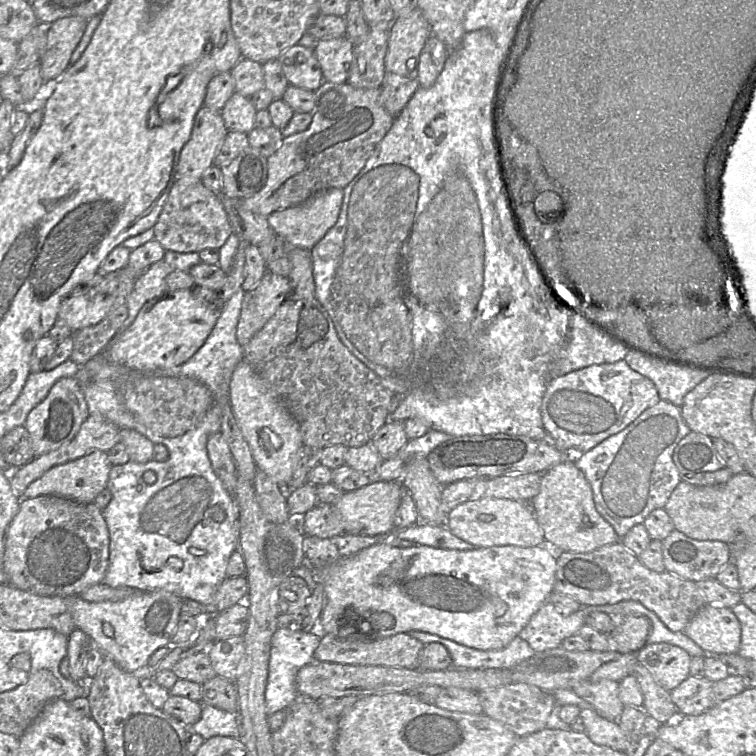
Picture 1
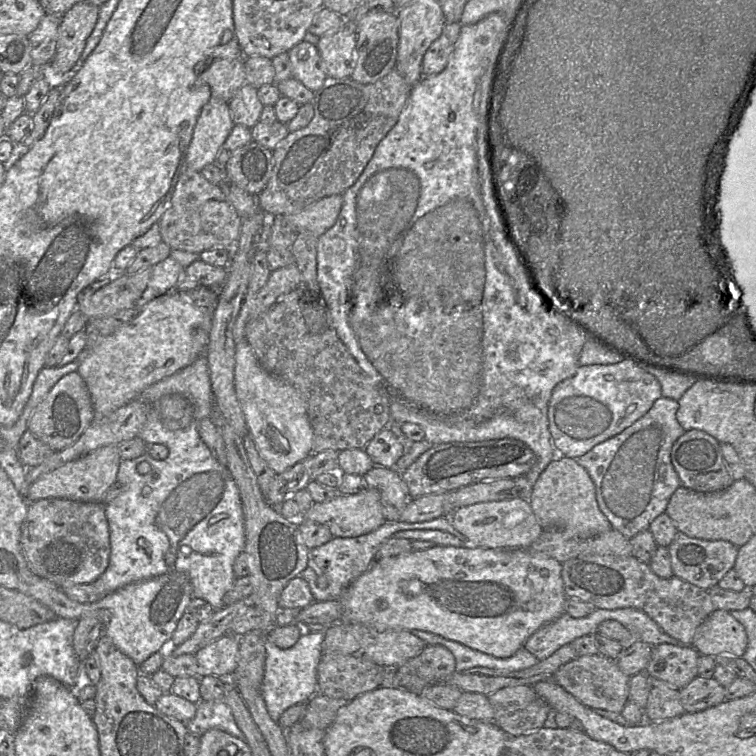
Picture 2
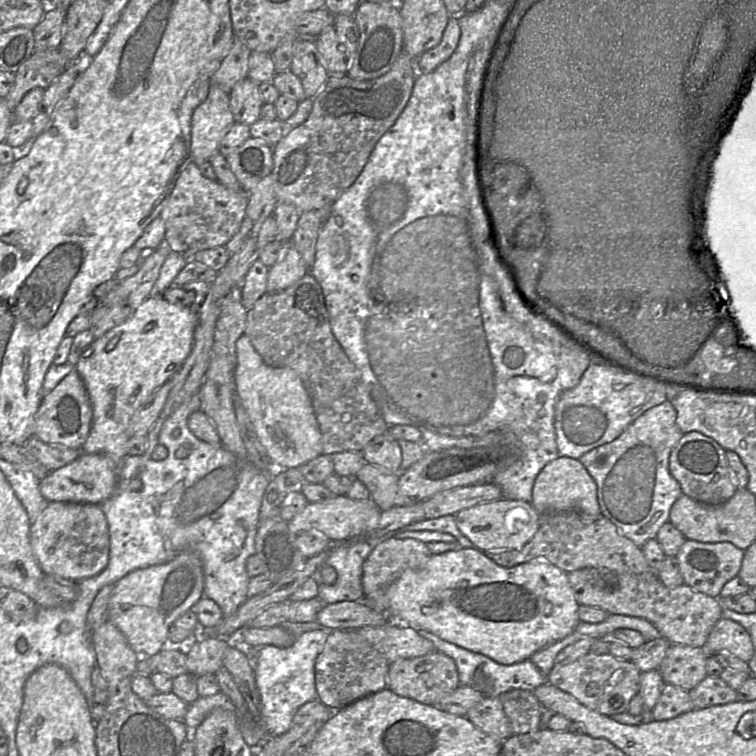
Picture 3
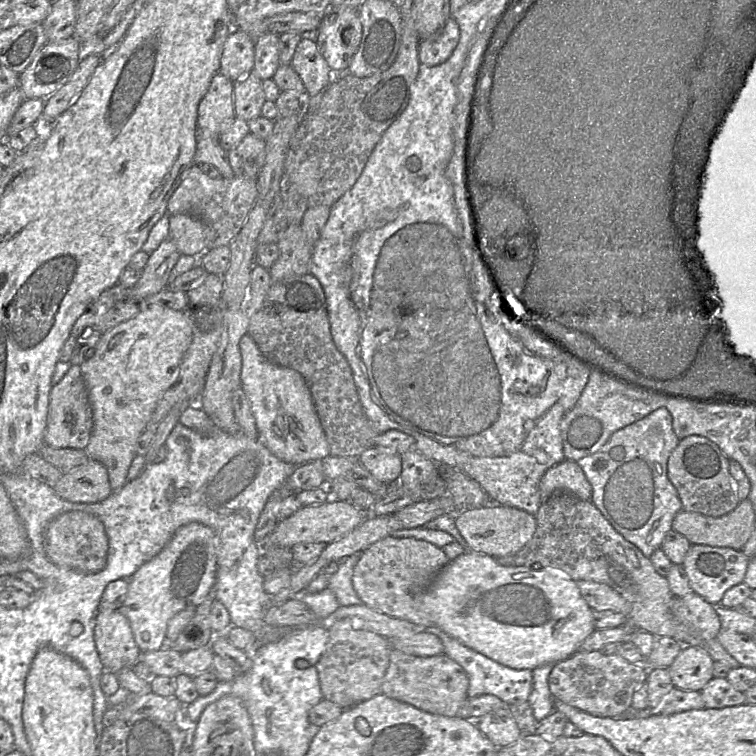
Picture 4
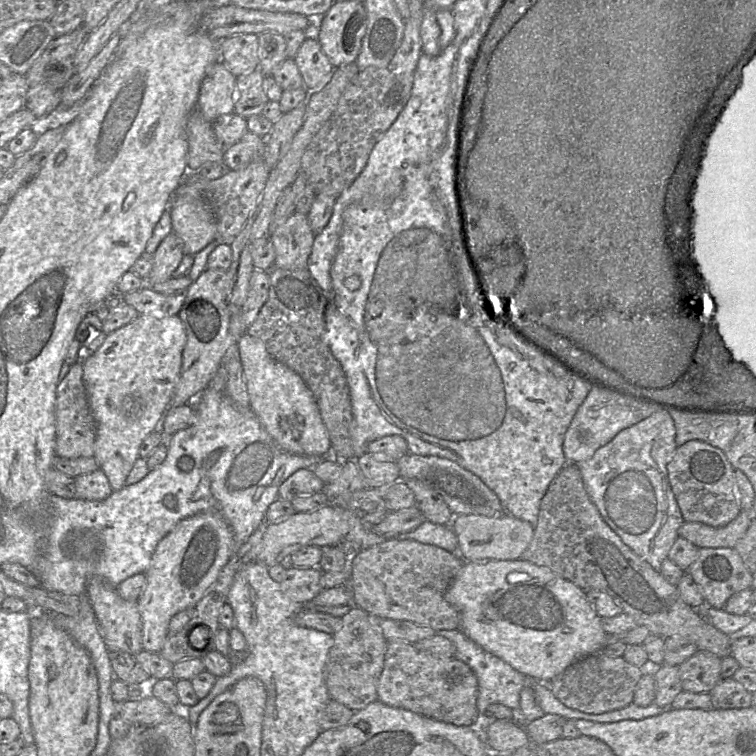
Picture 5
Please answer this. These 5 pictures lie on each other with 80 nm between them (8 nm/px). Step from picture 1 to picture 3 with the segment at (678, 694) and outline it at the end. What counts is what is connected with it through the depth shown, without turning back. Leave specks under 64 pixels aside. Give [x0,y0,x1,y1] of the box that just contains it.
[689,676,737,710]

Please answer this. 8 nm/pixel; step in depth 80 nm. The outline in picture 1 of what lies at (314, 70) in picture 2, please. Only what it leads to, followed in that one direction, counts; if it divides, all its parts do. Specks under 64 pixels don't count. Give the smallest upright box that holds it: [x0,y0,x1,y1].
[277,45,324,92]

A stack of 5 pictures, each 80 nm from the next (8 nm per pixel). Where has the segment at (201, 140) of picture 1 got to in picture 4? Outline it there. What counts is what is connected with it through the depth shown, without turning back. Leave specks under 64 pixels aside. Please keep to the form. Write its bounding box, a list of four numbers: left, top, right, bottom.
[197,72,235,136]

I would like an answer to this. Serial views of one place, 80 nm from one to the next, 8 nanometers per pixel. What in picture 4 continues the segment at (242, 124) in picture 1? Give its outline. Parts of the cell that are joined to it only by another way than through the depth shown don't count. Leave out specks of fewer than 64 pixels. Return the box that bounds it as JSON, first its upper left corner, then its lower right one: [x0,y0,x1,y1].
[234,72,266,121]

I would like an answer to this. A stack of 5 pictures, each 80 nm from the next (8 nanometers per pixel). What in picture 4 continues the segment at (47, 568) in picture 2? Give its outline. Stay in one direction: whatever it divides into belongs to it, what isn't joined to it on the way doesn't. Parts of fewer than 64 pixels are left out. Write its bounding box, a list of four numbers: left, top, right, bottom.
[45,511,108,573]

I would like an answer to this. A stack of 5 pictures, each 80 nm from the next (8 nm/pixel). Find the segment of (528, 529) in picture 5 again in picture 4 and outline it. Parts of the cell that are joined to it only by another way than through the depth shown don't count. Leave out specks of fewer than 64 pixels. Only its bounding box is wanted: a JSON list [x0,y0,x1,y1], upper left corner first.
[454,503,536,557]

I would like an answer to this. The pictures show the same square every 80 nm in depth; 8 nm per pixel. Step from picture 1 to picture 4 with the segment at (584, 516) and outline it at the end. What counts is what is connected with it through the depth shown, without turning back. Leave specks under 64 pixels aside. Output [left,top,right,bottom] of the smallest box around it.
[539,459,592,502]

